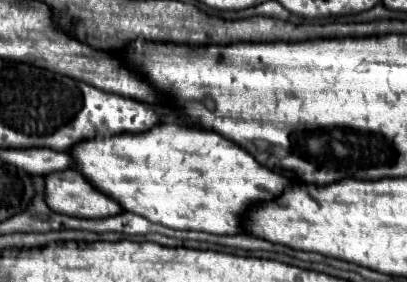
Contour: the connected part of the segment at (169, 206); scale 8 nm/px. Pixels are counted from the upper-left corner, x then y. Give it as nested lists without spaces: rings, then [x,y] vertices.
[[[159,123],[159,125],[155,125],[155,129],[147,129],[147,133],[119,133],[119,137],[105,137],[103,141],[81,141],[69,153],[71,153],[71,157],[75,157],[75,161],[79,161],[79,165],[75,165],[75,171],[81,173],[97,191],[101,191],[107,197],[111,197],[113,201],[117,201],[123,207],[123,211],[139,213],[141,217],[147,217],[147,221],[159,223],[159,225],[165,225],[165,227],[171,227],[171,229],[193,229],[193,231],[207,231],[207,233],[215,233],[215,235],[243,233],[241,217],[249,209],[249,205],[255,203],[255,201],[267,201],[267,199],[277,197],[285,189],[285,185],[289,183],[285,177],[281,177],[281,175],[269,171],[267,167],[259,165],[245,149],[241,149],[233,141],[229,141],[229,139],[217,135],[217,133],[211,133],[211,131],[191,129],[191,127],[171,125],[171,123]]]

